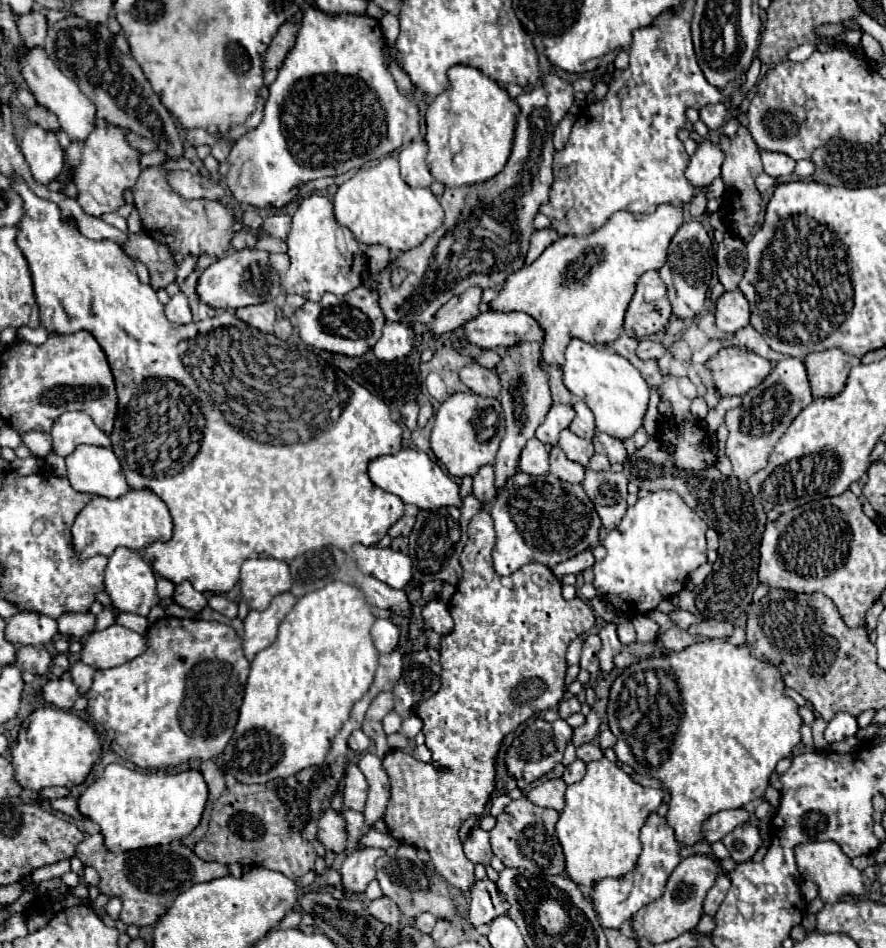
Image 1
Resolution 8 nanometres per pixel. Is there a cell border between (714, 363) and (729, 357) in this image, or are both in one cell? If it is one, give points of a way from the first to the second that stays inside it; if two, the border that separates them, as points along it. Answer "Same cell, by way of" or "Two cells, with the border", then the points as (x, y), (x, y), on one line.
Same cell, by way of (721, 359)

